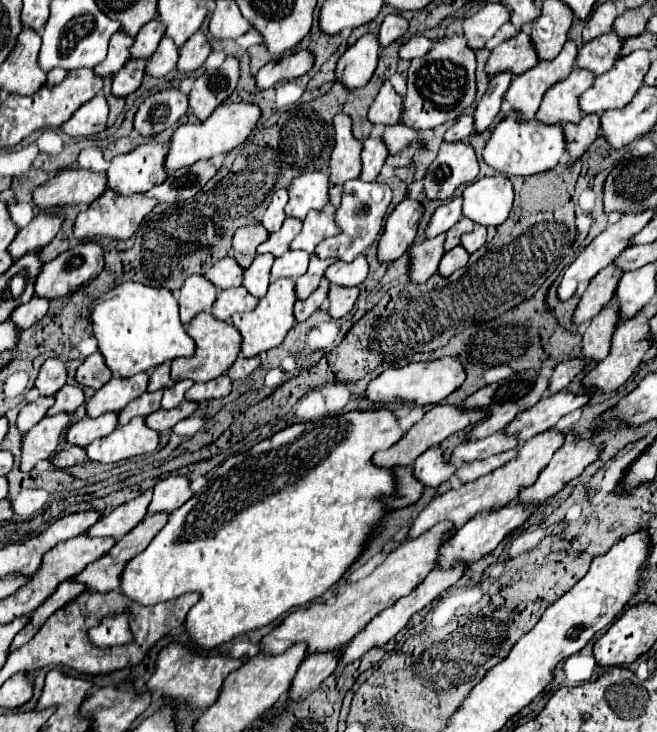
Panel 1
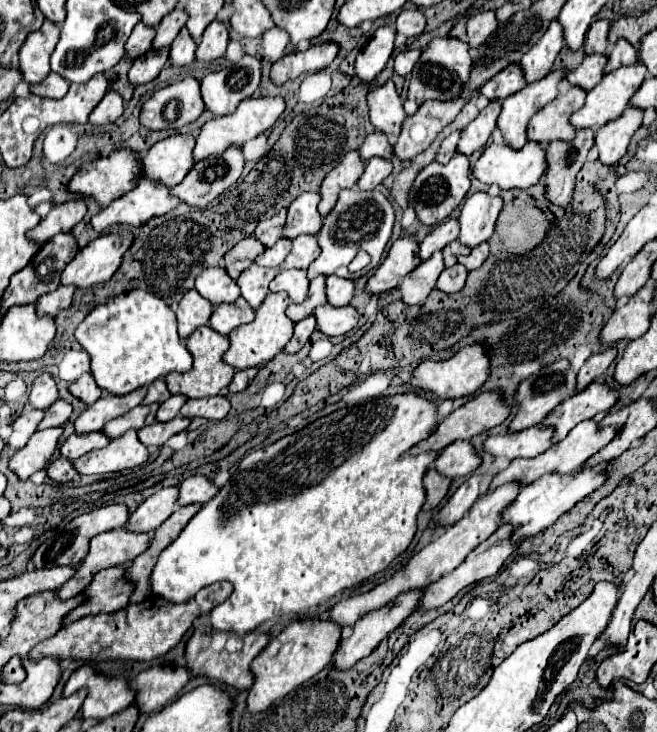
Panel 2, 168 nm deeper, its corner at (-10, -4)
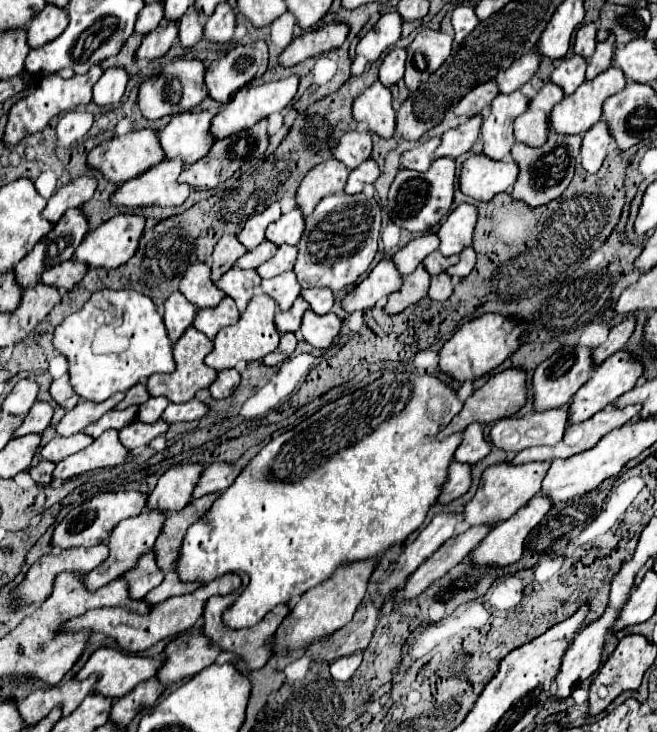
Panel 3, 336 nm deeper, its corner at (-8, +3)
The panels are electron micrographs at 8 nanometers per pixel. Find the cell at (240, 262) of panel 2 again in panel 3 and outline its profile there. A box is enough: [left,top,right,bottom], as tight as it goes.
[210,236,246,282]

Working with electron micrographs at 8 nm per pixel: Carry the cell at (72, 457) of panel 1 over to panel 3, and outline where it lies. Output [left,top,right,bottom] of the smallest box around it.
[28,460,54,484]

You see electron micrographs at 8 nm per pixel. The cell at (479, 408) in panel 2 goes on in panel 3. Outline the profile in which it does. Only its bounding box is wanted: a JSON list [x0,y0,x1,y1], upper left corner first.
[436,368,526,440]

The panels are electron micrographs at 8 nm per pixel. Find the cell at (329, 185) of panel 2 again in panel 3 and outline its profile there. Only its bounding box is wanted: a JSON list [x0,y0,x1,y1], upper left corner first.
[296,158,350,218]

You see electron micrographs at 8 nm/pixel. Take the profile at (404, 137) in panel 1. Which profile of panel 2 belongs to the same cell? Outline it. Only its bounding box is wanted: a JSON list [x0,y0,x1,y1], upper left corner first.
[360,131,392,161]

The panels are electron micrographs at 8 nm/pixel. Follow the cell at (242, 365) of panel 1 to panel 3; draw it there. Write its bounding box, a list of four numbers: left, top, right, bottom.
[210,370,240,400]

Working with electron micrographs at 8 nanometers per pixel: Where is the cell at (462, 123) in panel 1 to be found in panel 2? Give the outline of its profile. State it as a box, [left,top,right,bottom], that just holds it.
[436,131,460,163]

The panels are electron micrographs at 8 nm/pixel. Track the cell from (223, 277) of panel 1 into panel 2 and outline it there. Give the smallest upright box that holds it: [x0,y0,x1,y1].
[196,267,240,305]

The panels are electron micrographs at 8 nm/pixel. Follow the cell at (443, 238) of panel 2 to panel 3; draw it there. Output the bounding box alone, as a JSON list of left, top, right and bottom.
[394,232,438,276]

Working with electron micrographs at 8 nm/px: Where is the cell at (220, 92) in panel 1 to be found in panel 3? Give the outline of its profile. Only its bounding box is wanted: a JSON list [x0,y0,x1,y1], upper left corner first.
[206,40,268,102]

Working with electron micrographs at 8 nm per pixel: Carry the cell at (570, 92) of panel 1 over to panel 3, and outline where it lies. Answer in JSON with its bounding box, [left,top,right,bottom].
[514,84,564,146]

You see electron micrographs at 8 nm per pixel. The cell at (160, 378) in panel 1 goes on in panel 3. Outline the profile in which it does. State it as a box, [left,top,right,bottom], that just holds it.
[116,382,150,410]

